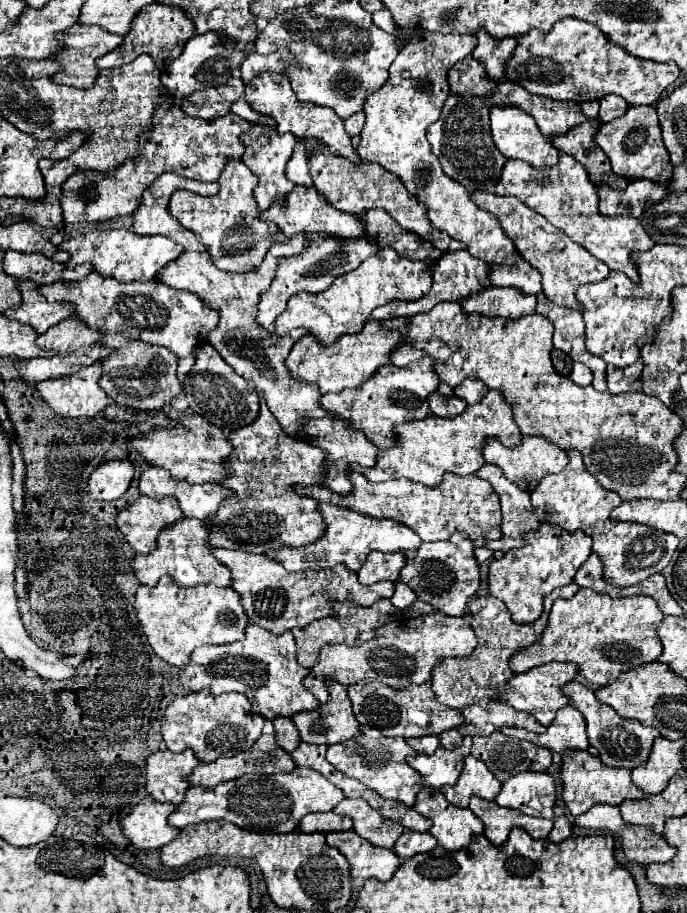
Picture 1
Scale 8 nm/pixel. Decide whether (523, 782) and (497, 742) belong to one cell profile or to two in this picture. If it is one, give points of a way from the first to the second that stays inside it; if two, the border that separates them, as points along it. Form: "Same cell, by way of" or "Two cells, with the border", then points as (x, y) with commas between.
Two cells, with the border (503, 784), (506, 781), (508, 781), (508, 779), (514, 777), (514, 775), (518, 775), (518, 773), (523, 773), (524, 771), (546, 772)

